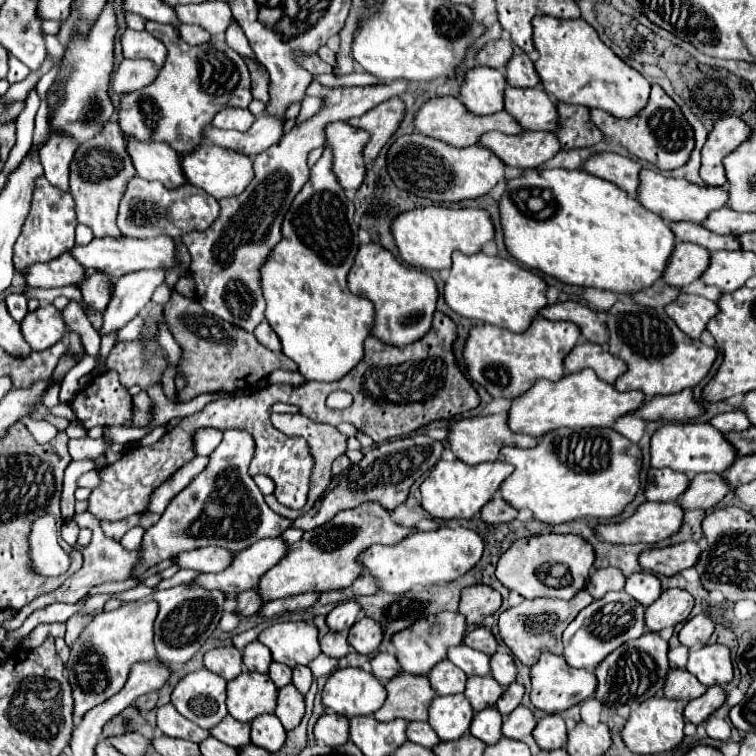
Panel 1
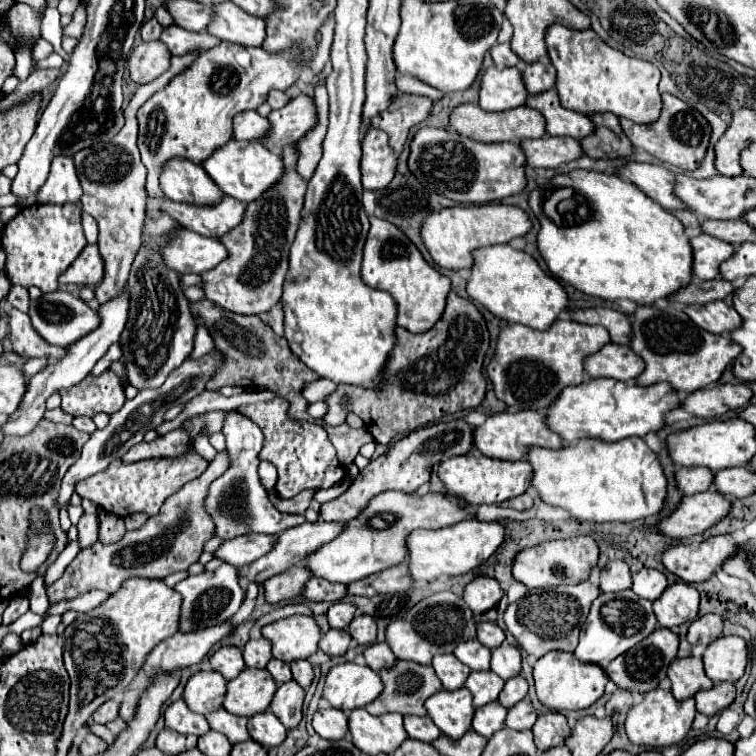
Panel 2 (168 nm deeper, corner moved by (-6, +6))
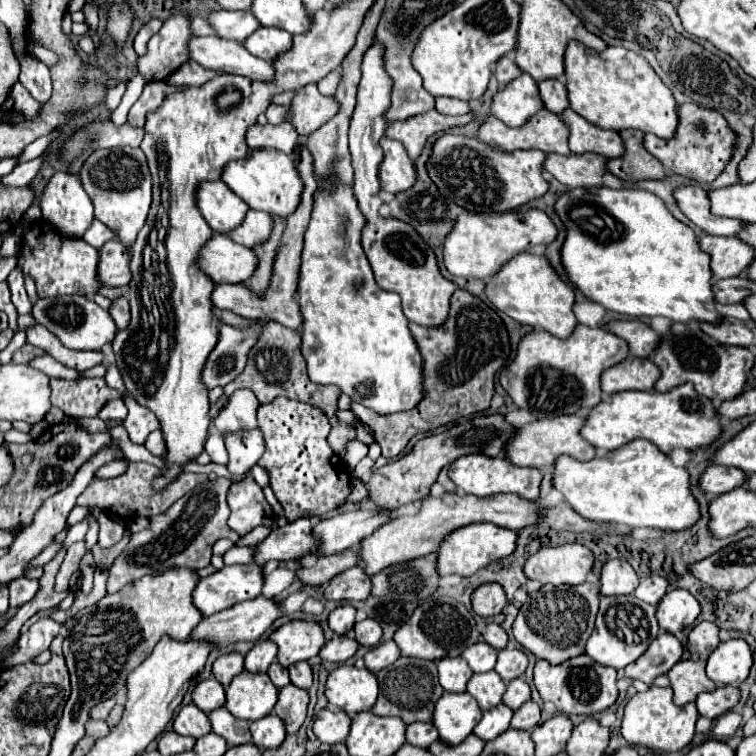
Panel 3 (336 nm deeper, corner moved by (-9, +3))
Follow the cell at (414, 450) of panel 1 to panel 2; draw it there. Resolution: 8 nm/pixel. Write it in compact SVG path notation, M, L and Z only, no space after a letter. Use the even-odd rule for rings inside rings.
M461 419L441 421L435 425L427 425L427 427L411 431L401 441L397 441L385 455L371 461L357 475L357 481L353 481L351 487L343 495L321 505L321 519L323 521L351 521L367 507L369 499L373 499L375 495L385 493L385 491L415 493L415 489L419 485L429 481L433 465L441 463L447 457L447 453L449 453L449 457L469 453L469 447L473 445L473 433L475 433L475 427L471 427L469 423L465 423Z

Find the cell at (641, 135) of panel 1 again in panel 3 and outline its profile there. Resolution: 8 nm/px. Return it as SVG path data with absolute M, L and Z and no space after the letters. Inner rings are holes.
M680 104L678 106L678 130L674 138L658 138L654 134L644 134L646 150L658 158L670 172L696 180L700 184L712 182L732 156L734 132L728 128L728 122L716 110L702 108L698 104Z

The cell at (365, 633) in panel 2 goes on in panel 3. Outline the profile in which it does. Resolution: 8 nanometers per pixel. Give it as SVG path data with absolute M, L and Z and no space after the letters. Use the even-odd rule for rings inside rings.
M366 618L366 620L362 620L362 622L356 622L354 634L356 634L358 644L372 648L372 646L376 646L376 644L380 642L380 638L382 638L382 628L380 628L380 624L378 624L376 620Z

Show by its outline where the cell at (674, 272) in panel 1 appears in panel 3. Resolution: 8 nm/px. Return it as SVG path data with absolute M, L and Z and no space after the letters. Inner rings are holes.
M706 234L698 244L706 254L710 254L712 276L718 280L740 276L754 258L754 248L740 242L738 238Z

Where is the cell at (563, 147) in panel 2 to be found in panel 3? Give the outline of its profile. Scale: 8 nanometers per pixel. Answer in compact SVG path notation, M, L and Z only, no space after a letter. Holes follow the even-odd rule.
M548 154L544 170L548 170L558 182L572 184L572 188L580 186L592 188L602 186L602 174L606 172L606 158L598 154L570 154L570 156Z

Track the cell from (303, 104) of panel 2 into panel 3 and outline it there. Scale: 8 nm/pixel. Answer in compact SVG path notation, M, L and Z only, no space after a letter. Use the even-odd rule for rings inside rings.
M308 84L292 100L288 110L288 122L298 130L300 136L308 136L328 122L338 112L334 96L324 96L318 92L316 84Z

